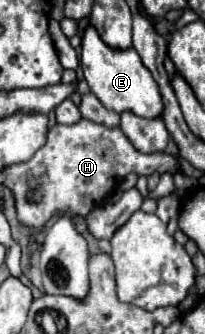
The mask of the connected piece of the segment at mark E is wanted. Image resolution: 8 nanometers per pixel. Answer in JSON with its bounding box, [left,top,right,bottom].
[80,26,164,118]

